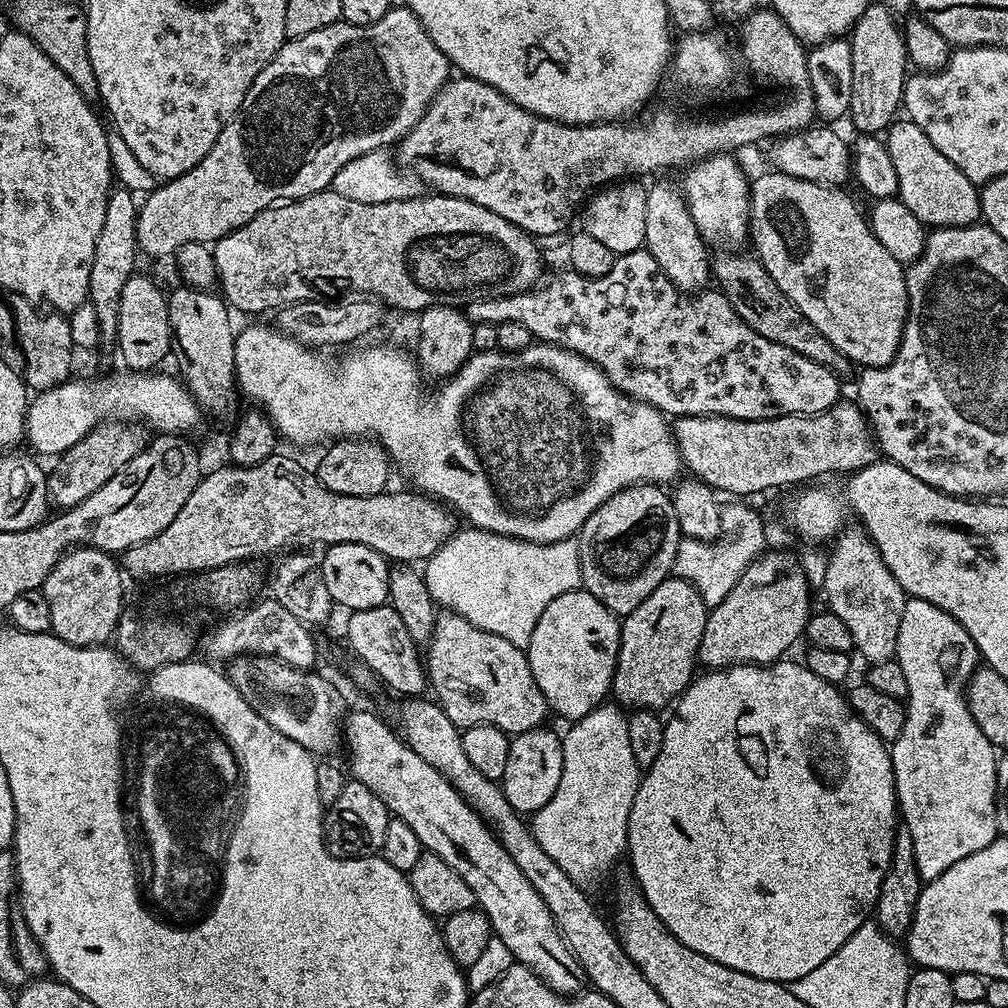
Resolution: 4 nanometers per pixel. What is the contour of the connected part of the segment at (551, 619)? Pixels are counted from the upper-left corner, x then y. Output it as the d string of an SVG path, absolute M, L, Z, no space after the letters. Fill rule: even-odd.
M583 590L562 594L562 598L554 598L554 602L546 606L542 618L538 618L538 626L534 626L534 634L530 634L526 655L534 674L534 682L538 682L538 690L542 690L549 709L555 715L557 712L558 715L565 716L568 722L575 722L609 699L612 675L620 649L620 626L621 621L616 613L602 606L594 594Z

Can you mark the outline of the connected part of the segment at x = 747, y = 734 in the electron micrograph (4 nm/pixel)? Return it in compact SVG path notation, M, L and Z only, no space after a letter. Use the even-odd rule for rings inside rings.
M781 658L775 664L732 664L728 668L718 668L715 670L705 671L705 676L697 675L689 684L686 691L681 692L675 701L674 709L676 713L666 720L664 724L664 737L662 738L662 750L658 753L658 758L647 770L641 775L638 794L634 794L634 806L630 806L630 818L628 819L628 847L626 849L626 860L632 863L632 872L634 883L639 888L641 894L646 898L646 902L658 914L658 918L682 942L682 946L690 946L690 950L698 950L698 954L706 954L706 958L714 958L722 966L730 966L730 970L742 970L742 974L750 974L754 978L763 980L773 980L785 986L791 985L792 981L802 978L802 974L810 974L817 966L822 966L858 926L862 926L873 915L878 894L882 890L882 882L886 878L889 868L892 866L892 847L896 837L898 827L898 805L896 803L896 783L892 773L892 754L889 745L862 718L858 718L848 704L845 693L837 685L830 682L822 682L818 674L814 674L808 669L807 663L800 662L795 664L789 658Z

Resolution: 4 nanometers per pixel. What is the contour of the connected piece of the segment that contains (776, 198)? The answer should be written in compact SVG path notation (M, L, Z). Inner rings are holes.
M775 170L753 179L750 191L749 223L752 244L756 246L754 252L770 278L774 278L778 290L782 290L794 307L818 326L818 334L853 365L887 368L896 356L908 317L906 268L886 251L878 238L874 238L865 213L860 213L859 206L844 193L843 187L806 182Z

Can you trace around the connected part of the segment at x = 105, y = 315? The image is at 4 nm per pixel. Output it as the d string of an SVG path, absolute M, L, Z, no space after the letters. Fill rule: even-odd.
M113 187L106 202L106 218L102 222L102 230L98 234L98 242L94 245L94 262L90 262L90 286L87 303L94 306L94 314L98 314L98 330L101 341L115 341L118 330L118 305L122 302L122 286L137 271L136 256L136 213L138 200L132 197L128 188Z

